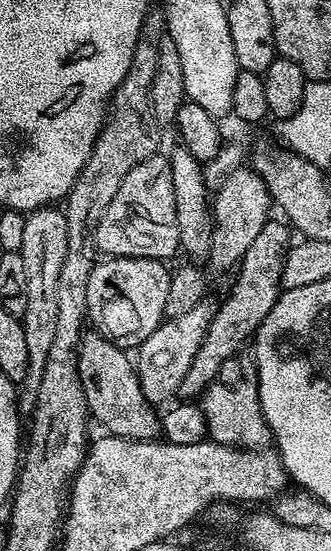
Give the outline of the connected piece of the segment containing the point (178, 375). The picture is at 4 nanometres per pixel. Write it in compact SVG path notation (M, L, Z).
M200 301L196 307L190 309L190 312L182 316L166 318L158 328L154 328L154 332L150 332L150 336L146 336L144 342L140 343L138 347L140 355L135 355L134 365L140 387L148 402L161 404L160 402L165 401L164 403L167 403L177 397L182 376L190 372L190 364L194 364L194 356L206 336L212 317L216 315L217 307L211 306L209 302Z

